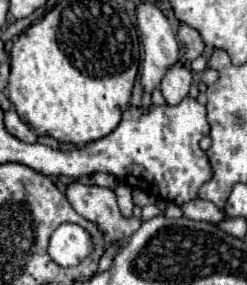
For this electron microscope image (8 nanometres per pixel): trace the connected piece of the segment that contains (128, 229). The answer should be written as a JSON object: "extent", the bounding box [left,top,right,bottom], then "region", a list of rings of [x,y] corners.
{"extent":[65,183,141,247],"region":[[[73,183],[67,187],[65,195],[79,215],[91,223],[97,223],[107,247],[131,237],[141,225],[141,219],[121,215],[115,193],[111,189]]]}

